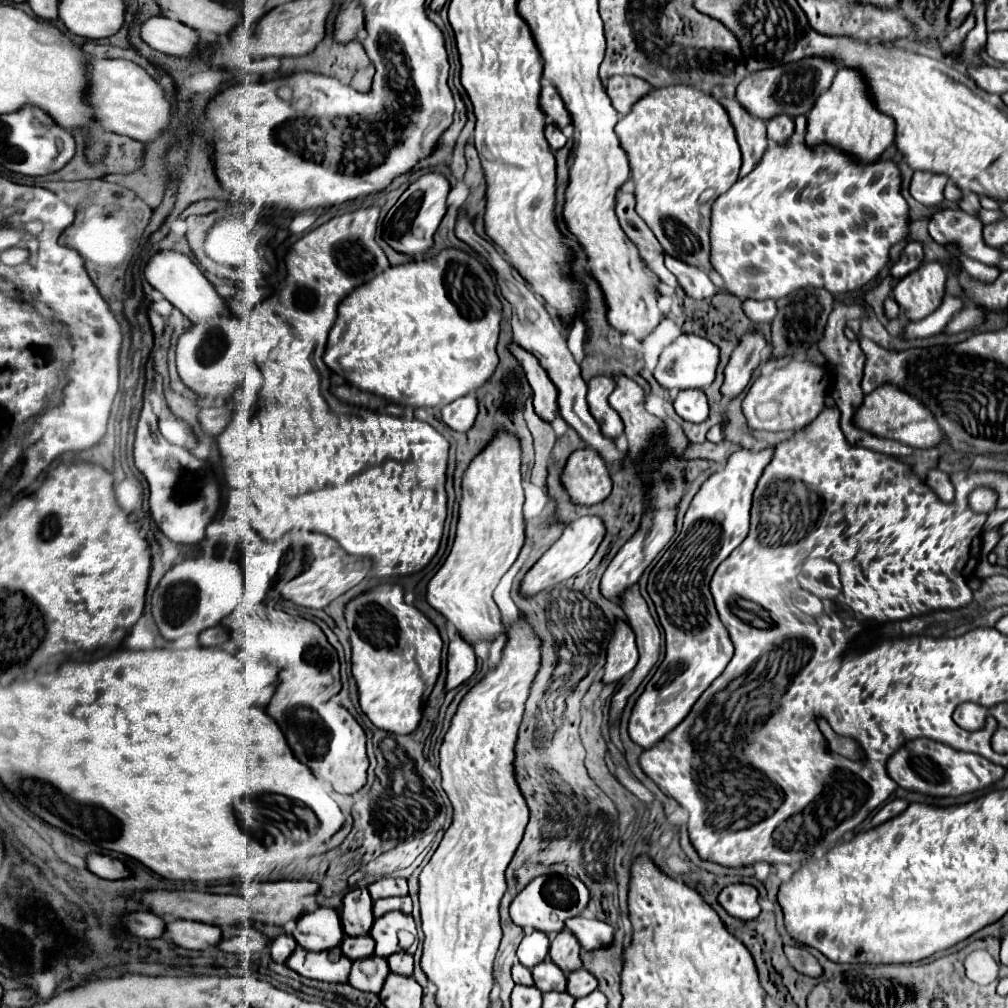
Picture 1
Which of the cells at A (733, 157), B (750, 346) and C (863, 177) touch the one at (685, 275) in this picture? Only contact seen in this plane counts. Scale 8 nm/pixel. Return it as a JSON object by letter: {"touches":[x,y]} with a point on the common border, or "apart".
{"A":{"touches":[688,264]},"B":"apart","C":{"touches":[725,287]}}

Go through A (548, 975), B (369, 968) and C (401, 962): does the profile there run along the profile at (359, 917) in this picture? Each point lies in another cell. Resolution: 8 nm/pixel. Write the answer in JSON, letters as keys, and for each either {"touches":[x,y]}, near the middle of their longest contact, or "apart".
{"A":"apart","B":"apart","C":"apart"}

